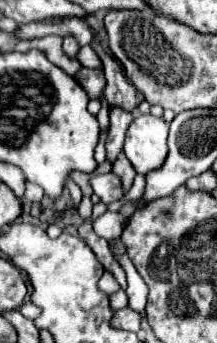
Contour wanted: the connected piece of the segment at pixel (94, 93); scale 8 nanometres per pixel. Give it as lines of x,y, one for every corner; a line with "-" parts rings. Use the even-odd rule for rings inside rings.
81,69
77,73
77,81
85,89
89,99
101,99
103,97
103,91
105,91
105,75
103,75
103,71

